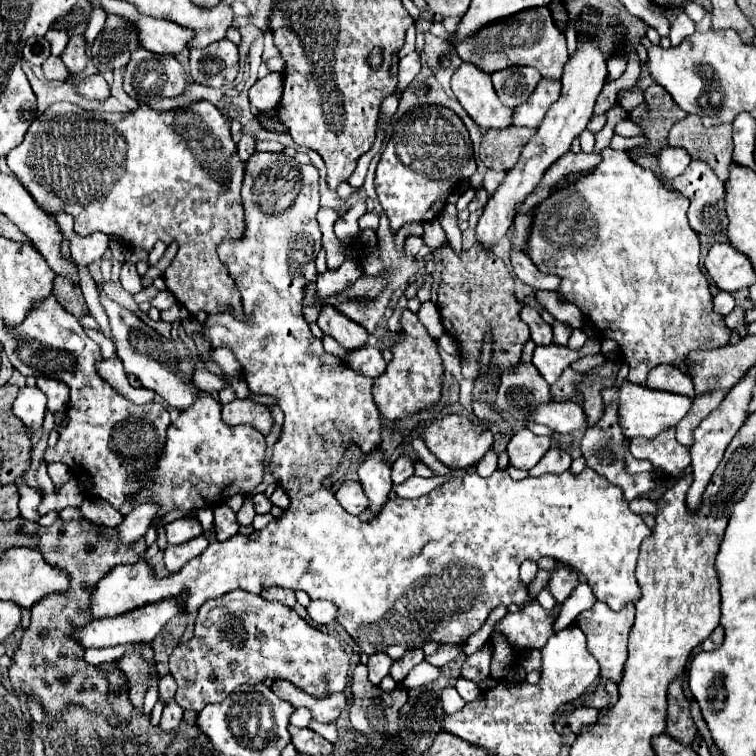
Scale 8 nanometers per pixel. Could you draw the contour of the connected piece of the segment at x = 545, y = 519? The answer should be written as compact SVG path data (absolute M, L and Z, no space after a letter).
M258 153L254 157L248 159L246 163L246 175L244 175L244 185L242 185L242 201L244 201L244 221L246 221L246 231L240 239L224 239L218 247L218 255L220 255L220 261L228 267L230 271L230 277L234 279L234 285L238 287L240 295L242 295L242 311L244 311L244 317L246 321L240 321L236 319L234 311L228 307L226 311L220 311L216 315L208 315L204 327L200 327L198 319L196 317L188 317L182 321L182 327L186 331L188 337L194 337L198 331L210 341L210 345L216 349L216 347L228 347L236 359L240 361L242 365L242 375L248 383L248 387L254 391L254 393L262 393L262 395L272 395L278 403L278 407L284 411L284 425L282 425L282 431L276 439L276 443L272 445L272 455L270 455L270 461L268 461L268 469L272 471L272 475L276 477L276 483L284 487L284 491L288 493L290 497L290 505L288 509L284 511L284 515L272 523L268 523L264 529L260 531L254 531L252 535L234 535L230 537L228 541L216 541L216 543L210 543L208 549L200 555L200 557L194 557L192 561L188 561L188 565L184 565L178 573L172 573L170 577L156 577L150 569L150 565L146 561L138 561L134 565L116 565L116 569L112 569L102 581L100 585L96 587L96 591L92 593L92 601L90 601L90 609L92 609L92 615L94 617L104 617L104 615L120 615L120 613L126 613L130 609L136 609L136 607L142 607L142 605L148 605L148 603L154 603L154 601L162 601L170 595L178 595L182 589L188 589L188 601L186 601L186 611L198 611L200 605L208 599L216 599L228 591L234 591L234 589L244 589L244 591L250 591L250 593L260 593L262 589L266 587L290 587L290 589L304 589L312 599L328 599L328 601L334 601L338 605L338 623L352 635L352 639L360 645L360 649L368 655L376 653L376 651L384 651L388 653L392 659L400 659L404 651L408 649L418 649L422 647L426 641L434 641L434 643L440 643L440 645L464 645L466 639L470 635L474 635L476 631L482 629L482 625L486 623L488 615L492 613L492 609L496 609L498 605L522 605L526 603L528 599L528 593L526 589L520 585L520 577L518 577L518 569L522 565L522 561L530 559L530 561L538 561L540 557L552 557L560 563L566 563L566 565L572 565L574 569L578 569L582 575L586 575L586 579L590 581L590 585L594 587L594 593L600 601L606 601L614 611L620 611L622 607L626 607L628 603L636 603L640 599L640 585L636 581L636 563L638 563L638 555L640 555L640 545L642 541L650 535L650 529L646 527L646 523L642 521L640 515L632 513L630 507L628 507L628 501L624 499L624 495L620 493L620 489L616 489L614 485L610 485L604 477L600 477L594 469L586 467L582 473L574 475L570 471L566 473L546 473L542 477L526 477L522 481L514 481L506 471L500 471L496 469L490 477L480 477L476 473L466 473L460 481L454 479L450 483L444 483L440 487L436 487L434 491L430 491L428 495L424 497L418 497L418 499L394 499L394 501L388 501L388 505L384 505L384 509L380 511L380 517L372 519L372 521L360 521L356 515L350 515L348 511L342 509L342 505L336 501L334 493L330 489L324 489L322 487L322 479L326 479L328 475L332 475L336 469L338 469L338 463L342 459L342 453L348 445L352 443L360 443L362 449L374 449L376 445L380 445L380 411L376 409L374 405L374 399L372 399L372 379L370 377L364 377L360 373L352 373L352 369L348 369L346 365L342 365L344 361L326 353L324 347L322 347L322 339L316 339L312 333L310 333L310 327L308 323L304 321L302 317L302 289L316 281L316 255L318 251L322 249L322 233L320 233L320 227L318 227L318 221L316 221L316 213L320 209L320 191L318 191L318 169L308 163L308 165L302 165L298 163L294 157L288 157L284 153Z

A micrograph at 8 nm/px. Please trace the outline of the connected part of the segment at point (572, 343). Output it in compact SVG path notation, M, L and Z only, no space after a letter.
M573 329L567 346L574 351L579 351L587 340L588 336L582 329Z

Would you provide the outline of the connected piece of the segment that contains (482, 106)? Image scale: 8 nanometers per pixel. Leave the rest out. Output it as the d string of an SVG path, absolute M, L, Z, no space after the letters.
M462 63L452 75L452 91L466 113L482 127L504 129L512 121L512 109L504 107L492 87L490 73Z

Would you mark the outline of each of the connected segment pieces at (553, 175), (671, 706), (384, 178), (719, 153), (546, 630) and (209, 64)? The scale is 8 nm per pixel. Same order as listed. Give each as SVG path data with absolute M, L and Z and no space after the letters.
M568 151L568 153L564 153L558 161L554 161L548 169L546 169L546 173L544 173L544 177L542 177L542 181L538 183L538 187L520 203L520 207L518 207L518 215L524 215L524 213L528 213L532 207L536 207L540 201L544 201L544 199L548 199L550 197L550 189L556 185L556 181L560 181L564 175L568 175L568 173L588 173L588 171L592 171L596 165L600 163L600 155L598 153L572 153L572 151Z
M678 675L668 687L668 719L664 733L678 739L682 745L692 747L694 739L698 737L698 729L690 715L690 701L682 691L682 681L684 675Z
M426 105L412 109L396 127L376 169L376 193L384 207L390 229L396 233L404 223L426 223L442 213L448 195L476 171L474 149L460 117L444 107Z
M696 115L672 125L668 135L670 147L682 147L696 161L706 161L712 171L726 183L728 165L732 163L732 125L716 125L706 129Z
M530 601L516 613L506 613L496 623L496 631L502 633L514 649L540 649L552 635L552 621L556 619L560 605L552 613L544 611L538 601Z
M216 41L204 49L190 51L190 79L208 87L232 83L238 73L238 47L228 41Z

